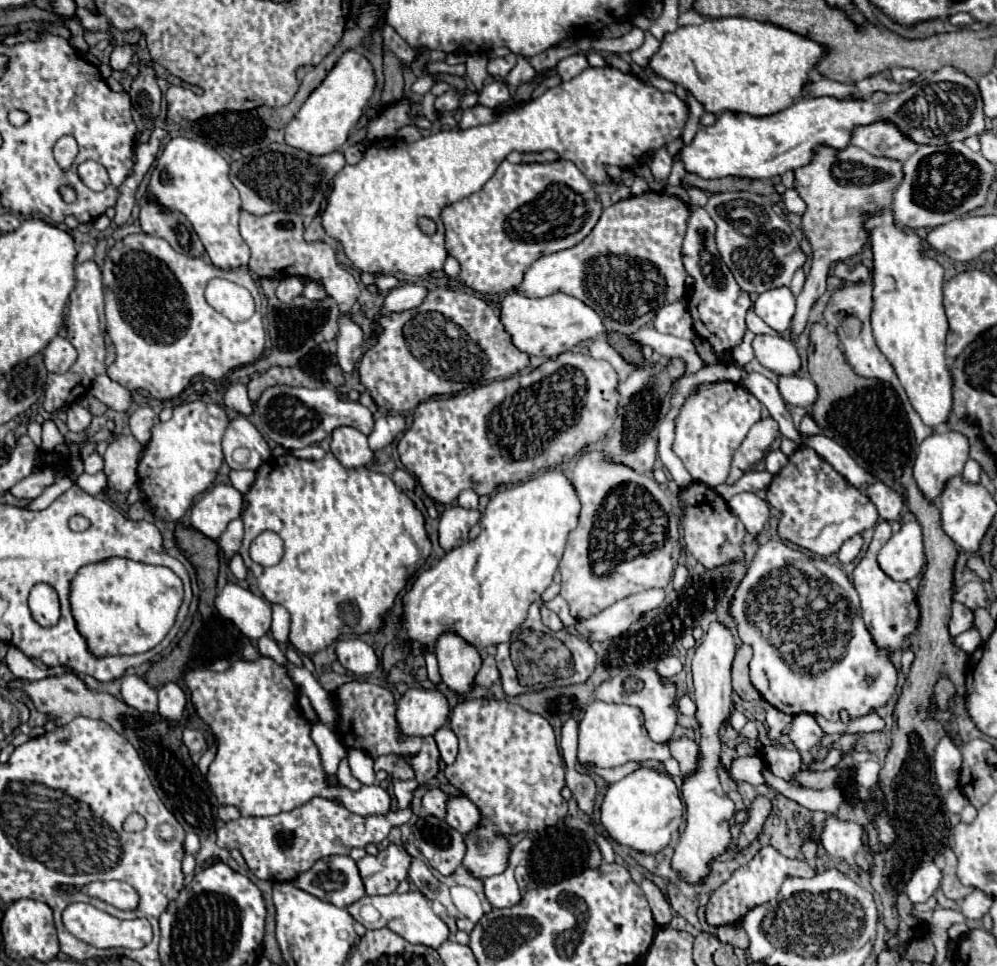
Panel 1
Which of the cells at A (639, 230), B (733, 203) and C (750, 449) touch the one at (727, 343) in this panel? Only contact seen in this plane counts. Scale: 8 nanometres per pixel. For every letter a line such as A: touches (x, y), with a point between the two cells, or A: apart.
A: touches (683, 240)
B: touches (720, 255)
C: apart

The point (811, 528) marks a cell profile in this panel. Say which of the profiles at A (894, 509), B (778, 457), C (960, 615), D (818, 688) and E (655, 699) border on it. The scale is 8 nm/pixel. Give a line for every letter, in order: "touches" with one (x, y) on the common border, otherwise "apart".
A: touches (873, 503)
B: touches (782, 467)
C: apart
D: touches (802, 549)
E: apart

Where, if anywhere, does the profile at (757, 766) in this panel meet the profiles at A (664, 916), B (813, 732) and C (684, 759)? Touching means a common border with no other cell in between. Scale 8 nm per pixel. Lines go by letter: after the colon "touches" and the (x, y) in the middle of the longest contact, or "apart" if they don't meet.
A: apart
B: apart
C: apart

